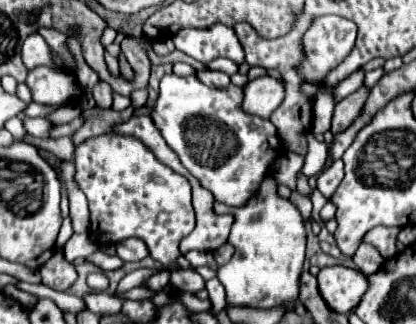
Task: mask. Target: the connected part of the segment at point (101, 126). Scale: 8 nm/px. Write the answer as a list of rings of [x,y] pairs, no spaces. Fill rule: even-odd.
[[[98,107],[90,109],[86,123],[84,123],[78,131],[74,131],[74,135],[72,135],[74,145],[80,145],[80,143],[84,143],[84,141],[90,139],[90,137],[104,135],[112,123],[120,123],[120,121],[130,119],[130,117],[132,117],[132,111],[134,111],[134,107],[128,107],[128,109],[124,109],[124,111],[116,111],[116,109],[106,109],[106,111],[102,111],[102,109],[98,109]]]

